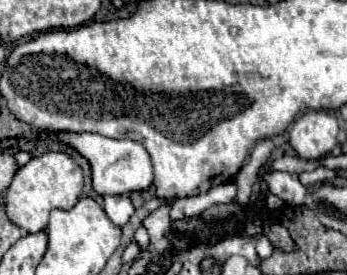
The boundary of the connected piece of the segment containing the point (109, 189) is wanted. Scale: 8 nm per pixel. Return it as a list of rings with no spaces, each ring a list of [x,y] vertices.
[[[55,134],[57,140],[71,144],[77,152],[81,152],[93,170],[93,190],[101,196],[105,194],[131,194],[145,192],[153,186],[153,164],[147,150],[135,140],[113,140],[101,134]]]

